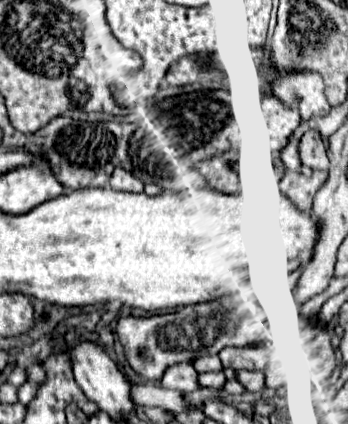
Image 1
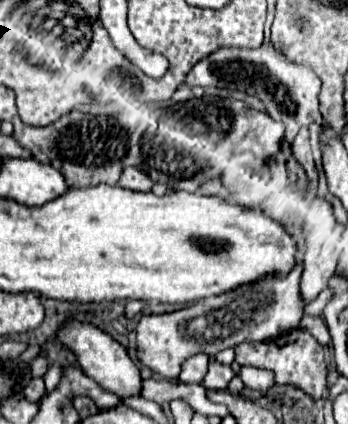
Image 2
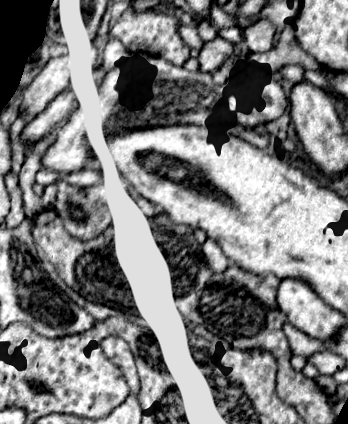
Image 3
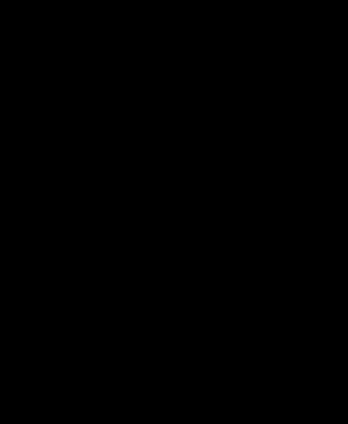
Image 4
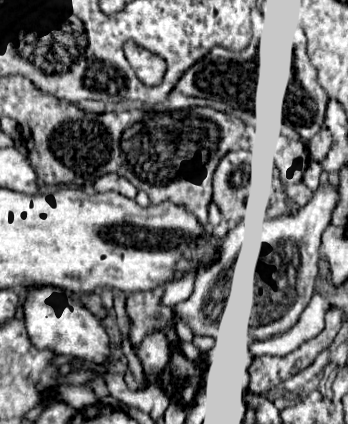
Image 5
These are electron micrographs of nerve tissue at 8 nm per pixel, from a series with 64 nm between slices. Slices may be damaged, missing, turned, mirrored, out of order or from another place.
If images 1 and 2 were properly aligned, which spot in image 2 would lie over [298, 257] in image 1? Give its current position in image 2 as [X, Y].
[291, 268]

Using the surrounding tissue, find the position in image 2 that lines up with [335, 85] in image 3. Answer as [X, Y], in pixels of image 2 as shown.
[95, 395]

